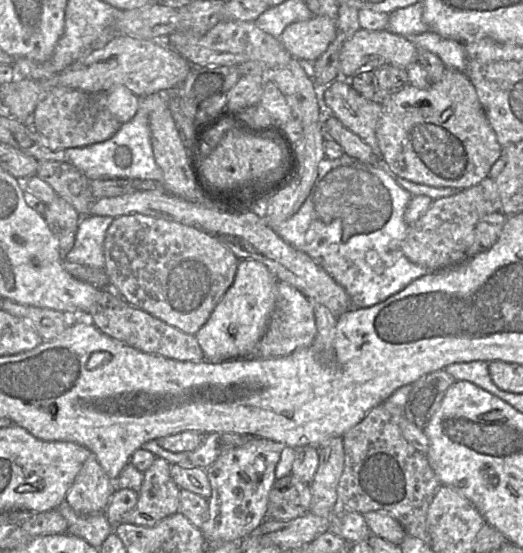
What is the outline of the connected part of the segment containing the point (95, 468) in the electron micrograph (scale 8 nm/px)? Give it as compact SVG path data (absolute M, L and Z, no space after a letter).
M94 453L83 464L66 495L67 504L78 514L105 511L116 484L104 472Z

